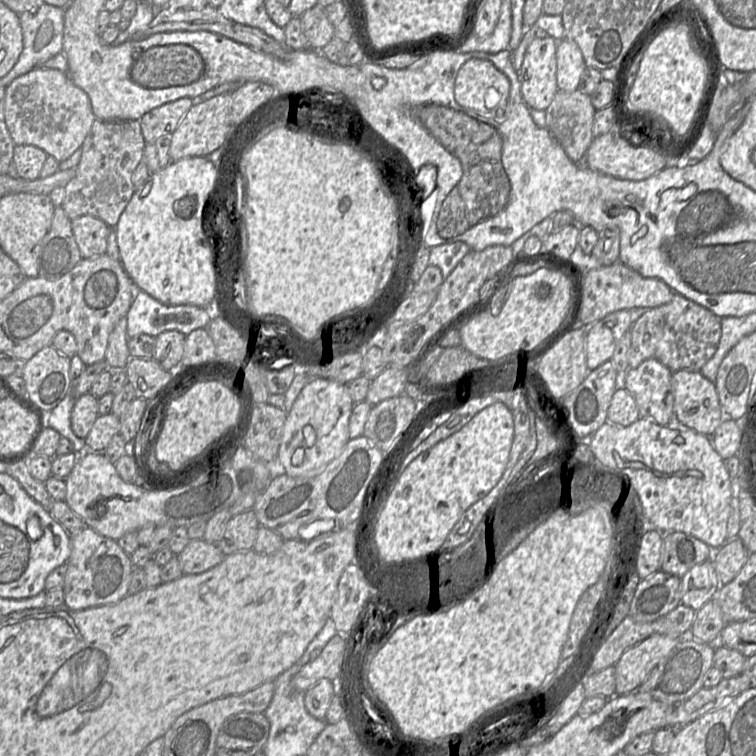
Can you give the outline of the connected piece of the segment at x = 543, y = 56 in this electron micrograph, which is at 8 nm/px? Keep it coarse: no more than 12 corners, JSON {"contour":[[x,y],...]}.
{"contour":[[535,38],[517,74],[530,109],[545,111],[558,91],[554,38]]}

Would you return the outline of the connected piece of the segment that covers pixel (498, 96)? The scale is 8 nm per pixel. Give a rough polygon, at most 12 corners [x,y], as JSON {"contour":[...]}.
{"contour":[[470,59],[455,79],[456,102],[505,120],[507,77]]}

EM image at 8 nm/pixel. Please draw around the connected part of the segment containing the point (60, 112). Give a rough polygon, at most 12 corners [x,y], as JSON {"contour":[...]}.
{"contour":[[36,67],[6,86],[15,145],[60,163],[96,119],[68,73]]}

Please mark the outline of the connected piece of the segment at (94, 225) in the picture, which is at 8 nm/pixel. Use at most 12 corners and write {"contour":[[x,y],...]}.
{"contour":[[91,215],[71,220],[82,258],[106,253],[111,227]]}

